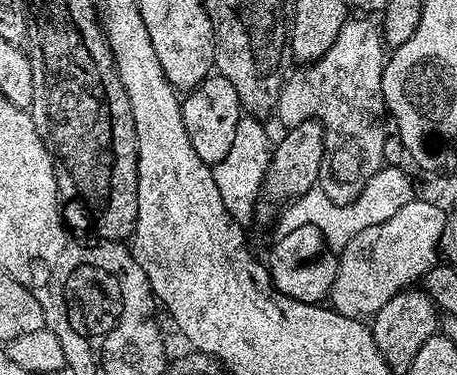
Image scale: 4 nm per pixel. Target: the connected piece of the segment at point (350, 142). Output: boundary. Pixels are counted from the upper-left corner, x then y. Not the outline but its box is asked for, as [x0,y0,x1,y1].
[276,18,388,204]

